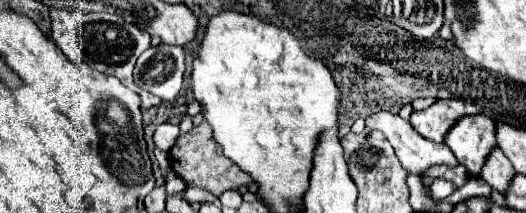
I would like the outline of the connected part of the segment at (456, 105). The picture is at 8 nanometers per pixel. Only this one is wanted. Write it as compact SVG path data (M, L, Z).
M449 98L449 100L437 100L427 110L413 112L409 122L423 138L443 142L447 128L451 128L451 124L455 124L455 120L459 120L459 116L465 114L477 114L477 108L465 100Z

